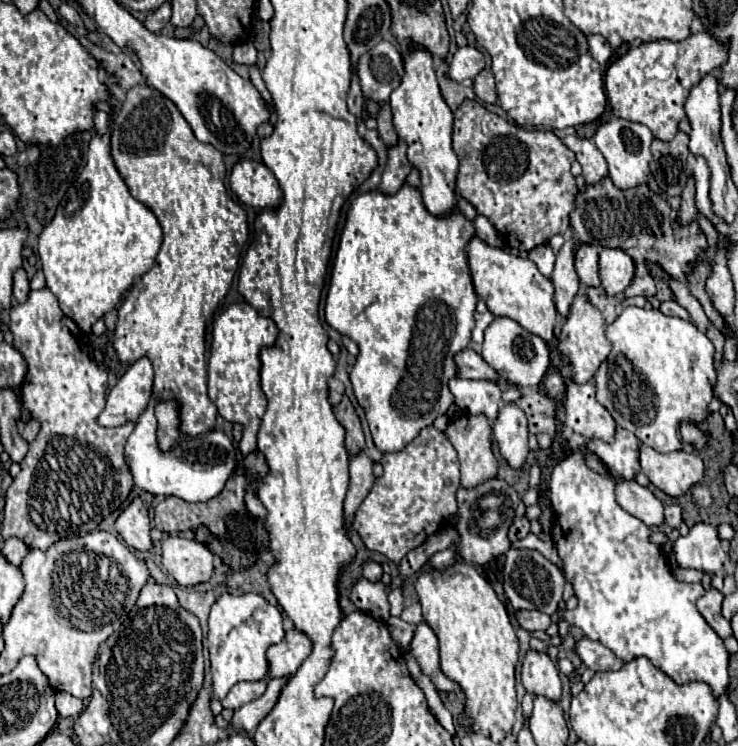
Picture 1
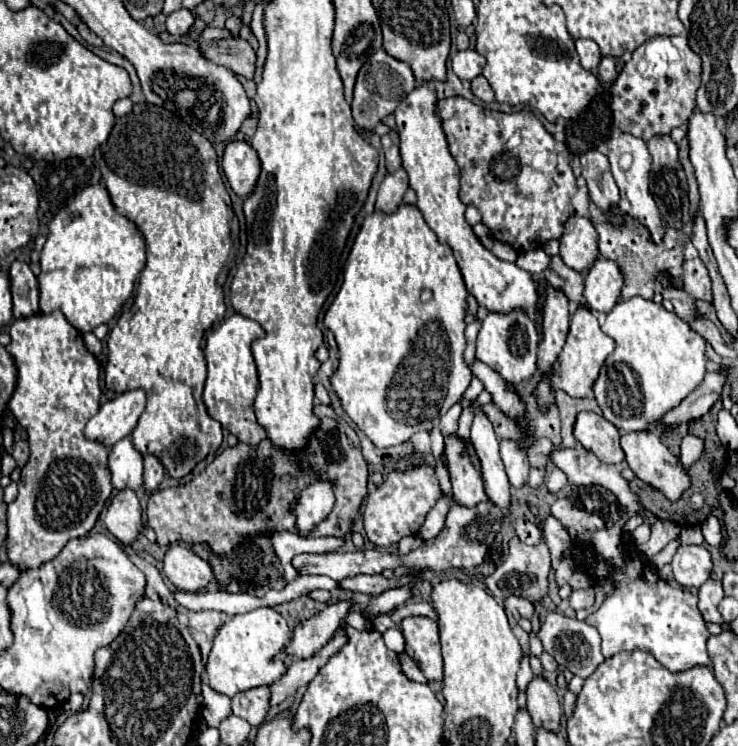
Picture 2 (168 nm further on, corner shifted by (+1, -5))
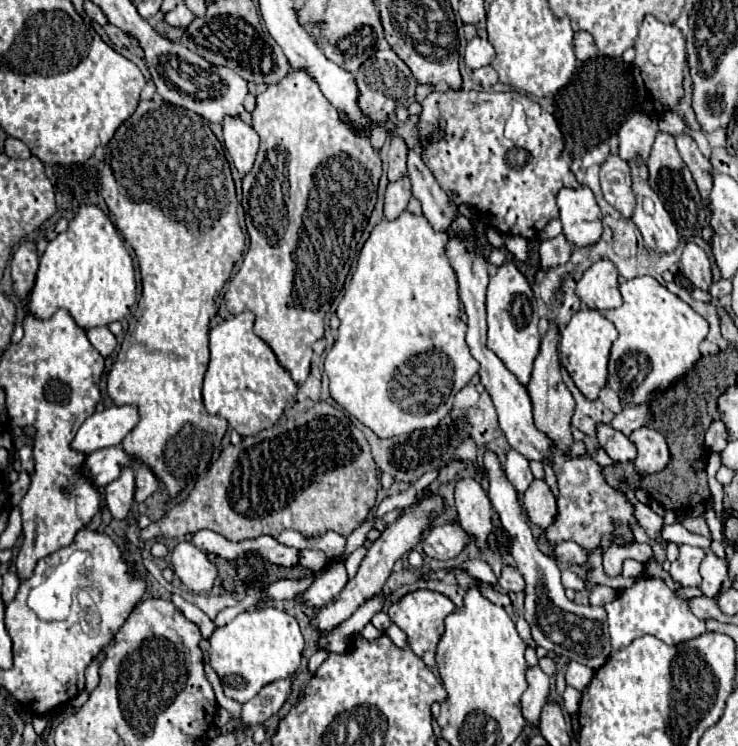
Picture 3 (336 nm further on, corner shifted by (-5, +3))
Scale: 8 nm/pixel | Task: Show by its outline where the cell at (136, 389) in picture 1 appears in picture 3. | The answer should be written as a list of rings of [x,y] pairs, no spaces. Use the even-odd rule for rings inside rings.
[[[109,406],[103,412],[91,414],[71,440],[71,450],[91,454],[95,450],[117,446],[139,422],[133,406]]]

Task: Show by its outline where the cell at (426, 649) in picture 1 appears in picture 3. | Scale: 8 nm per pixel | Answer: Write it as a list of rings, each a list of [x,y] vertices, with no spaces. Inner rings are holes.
[[[413,590],[395,604],[391,604],[387,614],[407,634],[409,648],[415,652],[415,656],[419,656],[425,662],[425,666],[431,668],[435,666],[435,652],[437,652],[437,642],[443,634],[443,620],[447,614],[451,614],[451,610],[455,610],[455,604],[445,594],[433,590]]]

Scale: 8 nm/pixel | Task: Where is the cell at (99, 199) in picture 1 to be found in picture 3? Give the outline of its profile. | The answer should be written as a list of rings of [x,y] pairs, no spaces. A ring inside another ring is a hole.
[[[97,206],[79,208],[69,230],[57,234],[39,258],[37,278],[29,294],[29,314],[47,320],[59,308],[67,308],[77,326],[89,330],[123,320],[133,304],[133,262],[117,228]]]

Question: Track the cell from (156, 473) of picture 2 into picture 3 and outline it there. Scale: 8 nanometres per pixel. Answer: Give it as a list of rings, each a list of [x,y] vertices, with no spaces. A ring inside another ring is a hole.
[[[141,462],[131,464],[133,472],[135,472],[135,502],[143,502],[145,498],[149,498],[157,488],[159,488],[159,480],[157,476]]]

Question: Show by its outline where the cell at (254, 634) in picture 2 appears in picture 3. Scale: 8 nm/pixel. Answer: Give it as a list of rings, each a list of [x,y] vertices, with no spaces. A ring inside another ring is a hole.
[[[271,606],[243,612],[227,626],[217,628],[211,636],[211,668],[217,672],[225,696],[239,704],[257,696],[263,686],[293,676],[299,668],[301,652],[303,636],[297,620]]]

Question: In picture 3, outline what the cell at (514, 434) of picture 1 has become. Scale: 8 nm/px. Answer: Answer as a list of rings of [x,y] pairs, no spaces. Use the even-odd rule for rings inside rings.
[[[511,450],[507,454],[505,474],[507,474],[507,480],[515,486],[517,494],[525,494],[529,484],[533,482],[533,474],[529,470],[529,460],[525,456],[521,456],[517,450]]]

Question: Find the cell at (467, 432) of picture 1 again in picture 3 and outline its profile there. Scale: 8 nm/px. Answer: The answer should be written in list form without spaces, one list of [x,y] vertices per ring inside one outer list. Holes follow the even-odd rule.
[[[465,478],[457,482],[455,506],[459,514],[459,526],[475,538],[481,550],[487,548],[487,534],[491,532],[491,502],[477,480]]]

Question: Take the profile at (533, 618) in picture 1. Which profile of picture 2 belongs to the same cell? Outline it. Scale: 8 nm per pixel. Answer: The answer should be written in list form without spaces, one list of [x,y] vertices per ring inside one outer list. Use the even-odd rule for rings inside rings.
[[[509,596],[509,598],[505,600],[505,610],[509,610],[515,620],[521,620],[521,618],[531,620],[531,618],[535,616],[533,604],[527,602],[525,598],[519,598],[519,596]]]

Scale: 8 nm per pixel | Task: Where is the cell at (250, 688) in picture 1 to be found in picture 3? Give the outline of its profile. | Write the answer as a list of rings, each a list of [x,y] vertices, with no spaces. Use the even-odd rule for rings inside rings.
[[[291,678],[267,684],[255,698],[251,698],[249,702],[243,704],[241,720],[245,724],[249,724],[251,728],[257,726],[257,724],[263,724],[265,720],[269,720],[273,714],[279,712],[279,708],[289,698],[291,686],[293,686]]]

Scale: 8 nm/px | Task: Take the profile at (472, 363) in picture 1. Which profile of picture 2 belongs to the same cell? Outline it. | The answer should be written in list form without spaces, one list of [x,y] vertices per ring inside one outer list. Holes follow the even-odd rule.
[[[585,306],[577,308],[577,312],[571,316],[571,326],[569,326],[569,336],[567,342],[561,350],[561,354],[557,356],[557,362],[551,366],[549,374],[541,374],[535,372],[527,382],[519,382],[519,384],[509,384],[509,390],[513,390],[519,396],[527,396],[533,394],[537,390],[537,382],[541,382],[541,378],[549,378],[549,384],[553,386],[553,390],[565,390],[569,396],[587,396],[593,388],[593,382],[599,376],[599,370],[605,362],[605,358],[615,350],[615,342],[613,338],[609,338],[607,334],[601,332],[597,318],[593,316],[593,312]]]

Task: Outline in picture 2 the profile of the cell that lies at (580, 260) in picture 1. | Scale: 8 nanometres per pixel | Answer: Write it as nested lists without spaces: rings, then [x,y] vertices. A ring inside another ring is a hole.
[[[571,216],[565,222],[565,230],[559,242],[561,242],[559,256],[563,258],[563,262],[581,274],[587,274],[593,262],[599,258],[597,230],[587,218]]]

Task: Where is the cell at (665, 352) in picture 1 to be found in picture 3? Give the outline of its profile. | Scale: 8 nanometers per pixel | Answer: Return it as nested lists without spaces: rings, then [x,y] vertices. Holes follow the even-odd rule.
[[[653,276],[623,280],[619,292],[623,304],[605,312],[605,318],[613,322],[619,332],[609,356],[609,386],[617,392],[621,404],[639,406],[649,402],[653,392],[671,386],[679,376],[695,366],[701,358],[699,344],[707,336],[709,324]]]

